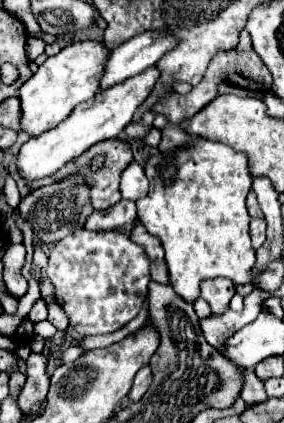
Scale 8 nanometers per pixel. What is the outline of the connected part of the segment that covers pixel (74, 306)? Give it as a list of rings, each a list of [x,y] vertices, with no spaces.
[[[75,230],[51,246],[47,276],[55,286],[57,304],[65,310],[69,326],[81,336],[111,334],[137,316],[149,286],[149,258],[123,230]]]

